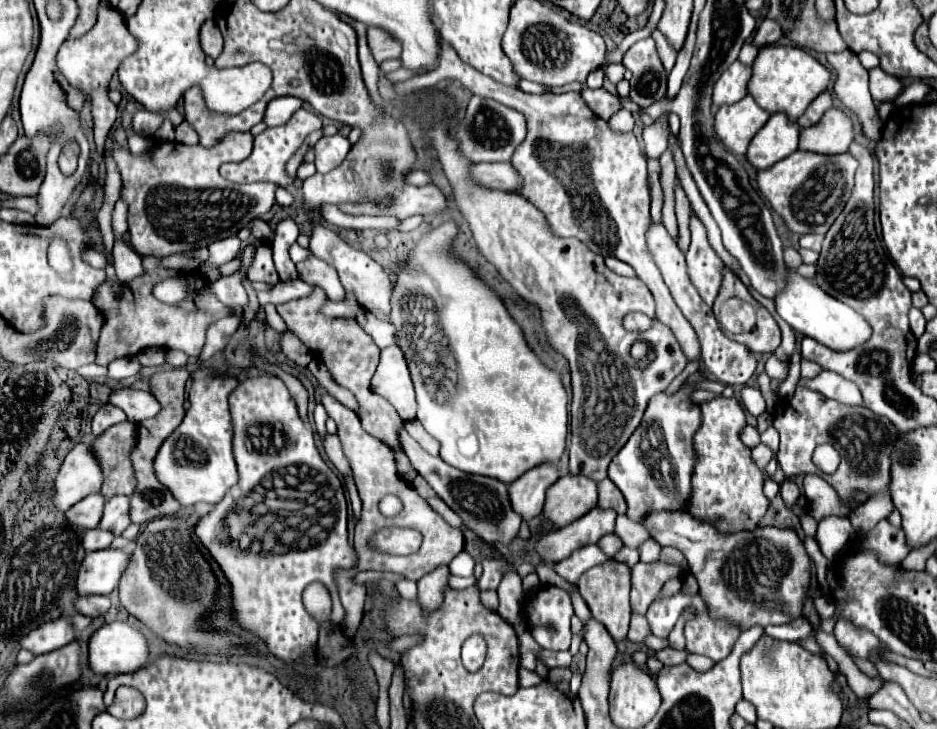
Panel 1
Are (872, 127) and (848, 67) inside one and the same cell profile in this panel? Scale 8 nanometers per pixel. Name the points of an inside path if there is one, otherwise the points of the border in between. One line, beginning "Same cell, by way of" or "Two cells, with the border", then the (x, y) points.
Same cell, by way of (848, 90)

